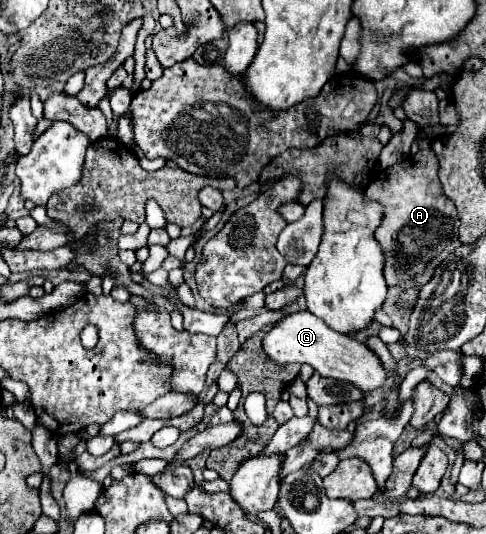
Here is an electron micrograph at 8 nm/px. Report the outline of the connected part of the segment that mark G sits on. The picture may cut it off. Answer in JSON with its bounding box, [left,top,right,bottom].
[264,311,388,395]

